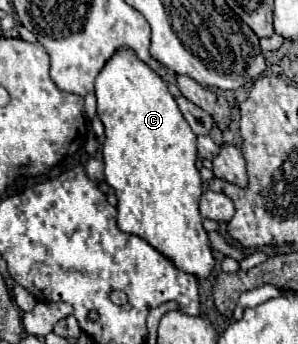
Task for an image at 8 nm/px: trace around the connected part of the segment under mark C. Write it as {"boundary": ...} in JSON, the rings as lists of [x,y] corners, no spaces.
{"boundary":[[[120,47],[96,77],[96,99],[98,117],[106,129],[106,141],[102,147],[104,175],[108,185],[116,189],[118,197],[118,227],[124,233],[132,233],[148,241],[162,255],[172,259],[178,269],[206,279],[214,269],[214,257],[198,213],[202,179],[194,165],[196,135],[182,117],[166,81],[160,79],[160,75],[156,75],[144,61],[140,61],[130,47]]]}

